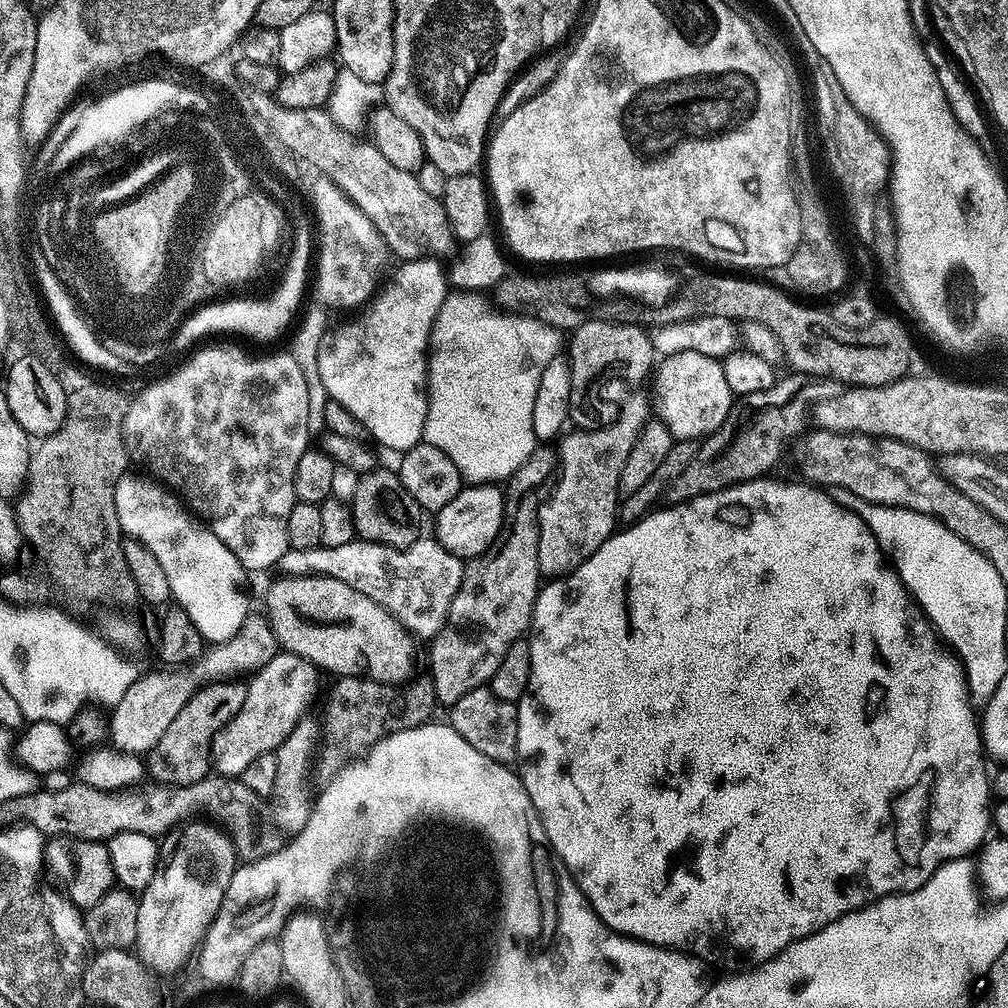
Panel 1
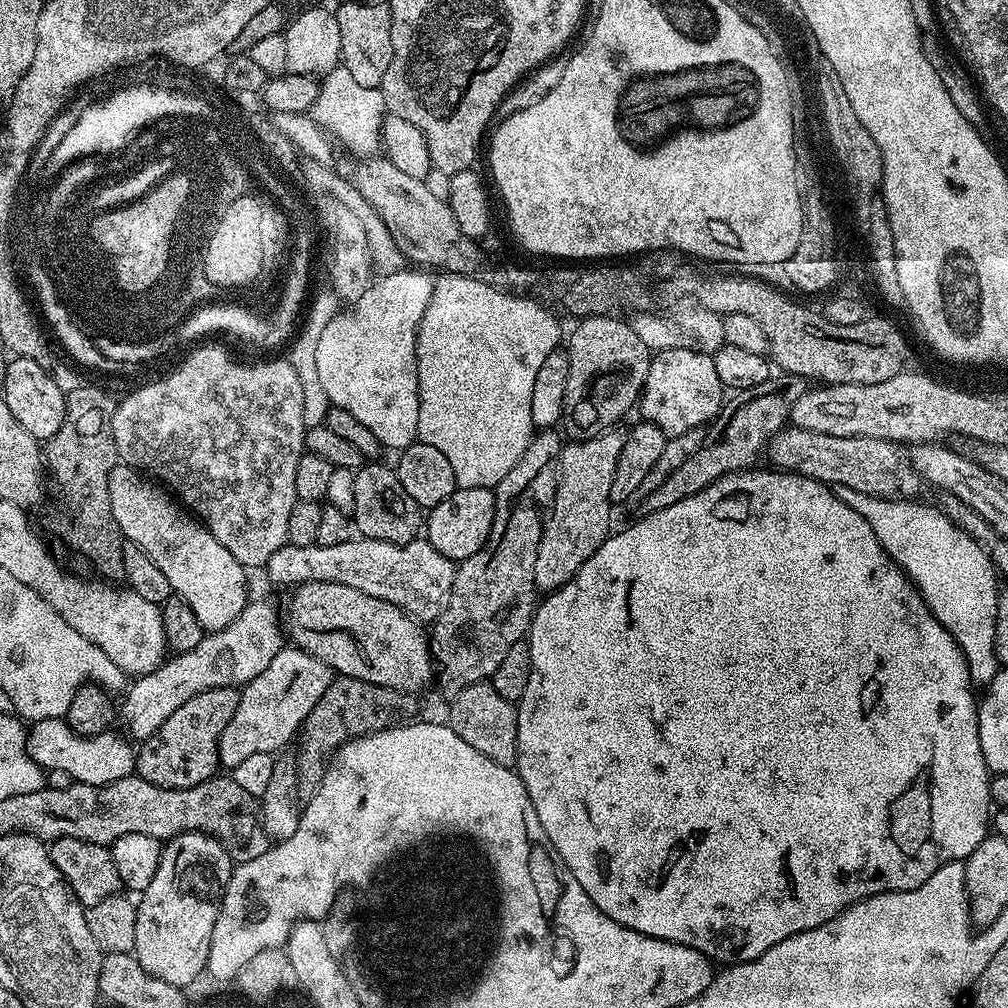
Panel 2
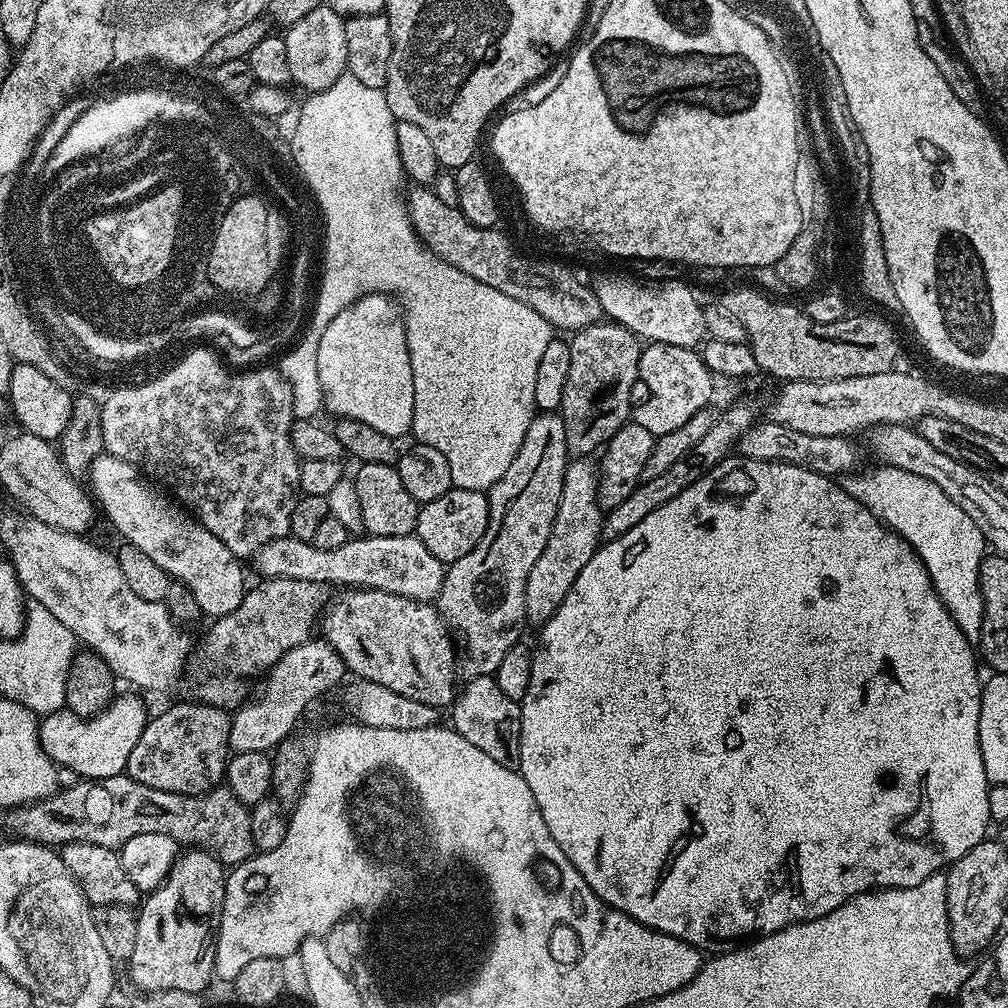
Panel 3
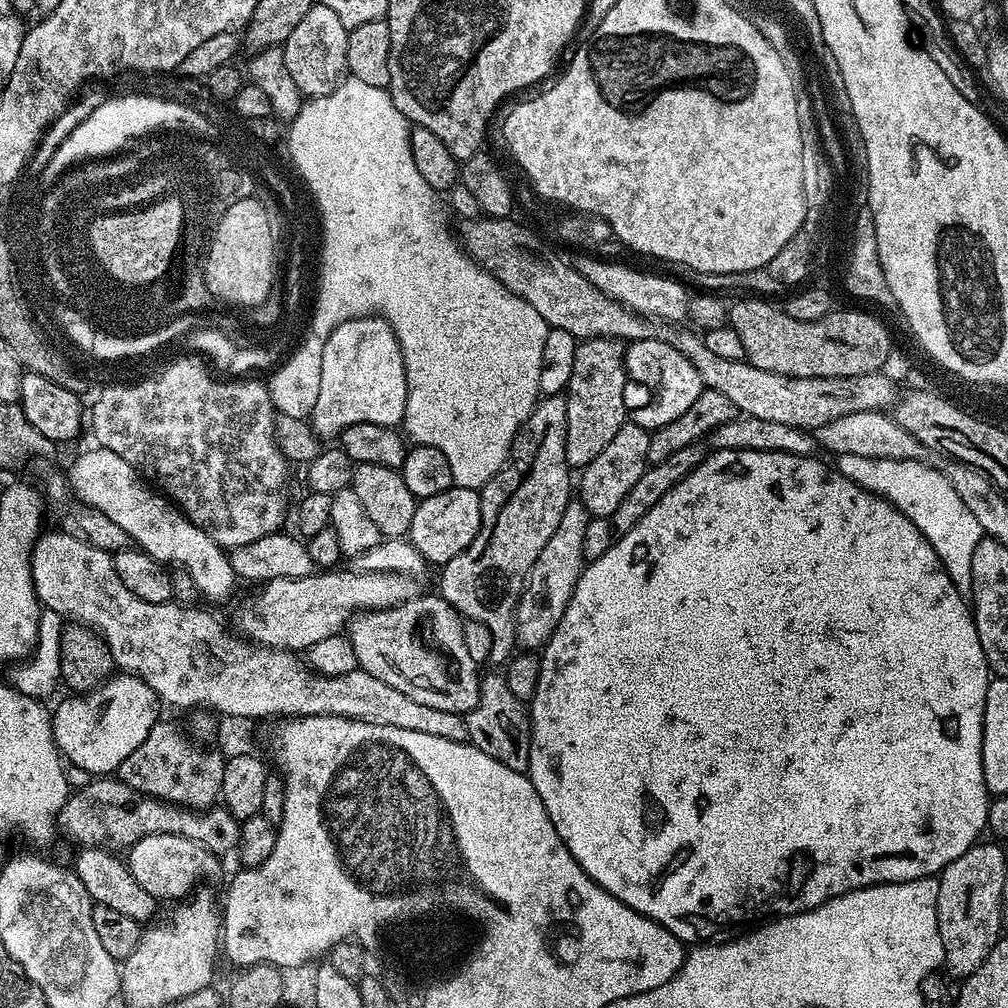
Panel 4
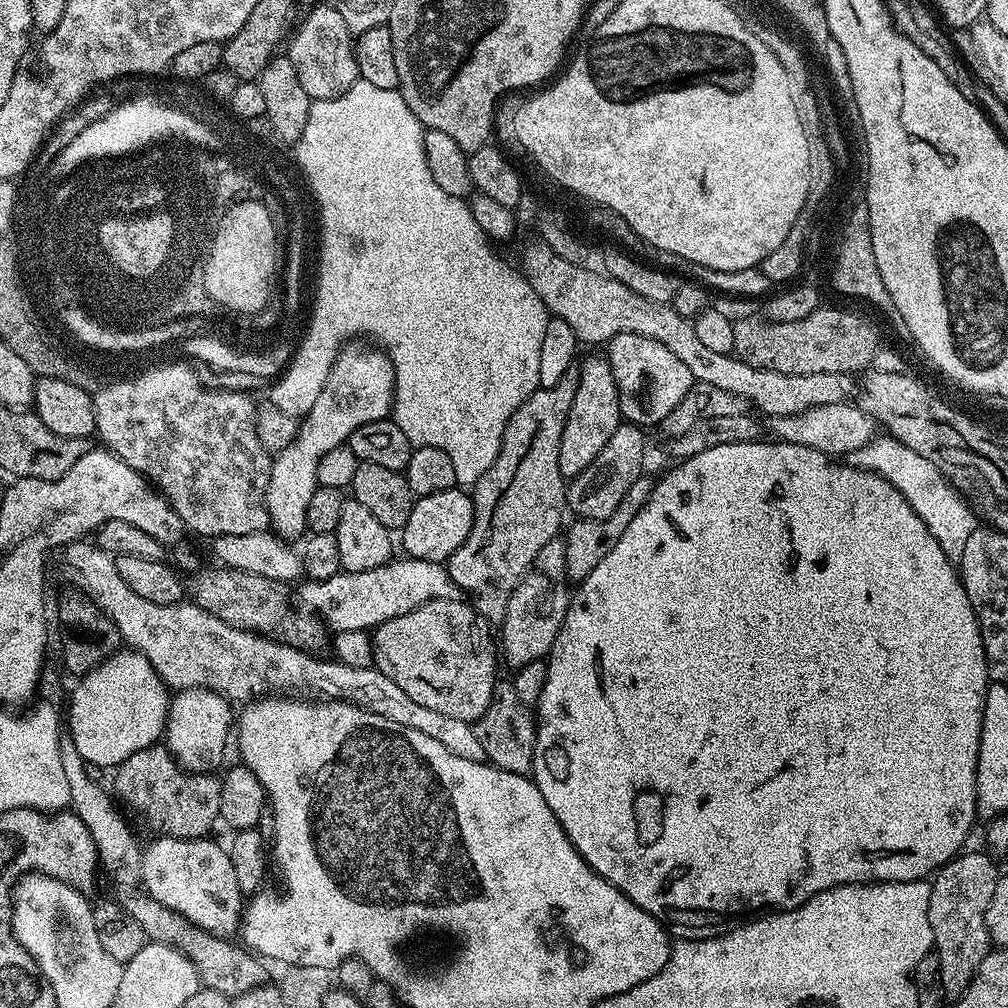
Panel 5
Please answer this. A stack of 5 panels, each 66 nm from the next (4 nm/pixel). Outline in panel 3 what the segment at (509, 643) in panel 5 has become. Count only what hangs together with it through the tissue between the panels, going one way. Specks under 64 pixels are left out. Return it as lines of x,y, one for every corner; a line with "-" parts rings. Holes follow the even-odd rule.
576,458
569,463
546,550
538,554
538,562
534,562
530,578
526,578
526,614
529,625
545,624
552,617
562,598
570,594
570,586
574,586
574,578
578,578
582,566
590,562
590,558
600,547
600,531
604,525
605,513
598,498
599,485
600,474
595,459

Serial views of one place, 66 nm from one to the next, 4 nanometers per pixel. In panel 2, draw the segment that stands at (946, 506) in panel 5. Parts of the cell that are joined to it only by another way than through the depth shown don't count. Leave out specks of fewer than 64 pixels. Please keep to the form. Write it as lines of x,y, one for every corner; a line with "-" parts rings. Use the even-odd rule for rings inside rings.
835,486
837,498
846,502
874,530
878,542
888,551
896,564
899,564
908,579
920,589
928,609
942,622
942,626
958,642
962,654
968,663
968,673
976,686
987,686
998,671
996,659
996,615
1000,592
996,588
998,573
993,565
991,556
973,536
968,536
953,522
939,507
931,508
928,504
919,504
916,498
889,498
887,496
871,496
858,490
850,490
850,486

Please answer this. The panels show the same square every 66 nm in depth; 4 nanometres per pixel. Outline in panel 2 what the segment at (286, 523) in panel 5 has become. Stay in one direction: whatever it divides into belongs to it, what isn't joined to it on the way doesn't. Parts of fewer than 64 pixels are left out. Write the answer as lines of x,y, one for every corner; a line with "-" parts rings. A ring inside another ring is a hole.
406,268
381,280
373,279
357,300
337,316
329,315
314,350
325,401
354,414
362,426
374,430
374,438
385,449
395,450
403,450
417,439
420,391
416,339
434,287
433,277
424,273
427,271

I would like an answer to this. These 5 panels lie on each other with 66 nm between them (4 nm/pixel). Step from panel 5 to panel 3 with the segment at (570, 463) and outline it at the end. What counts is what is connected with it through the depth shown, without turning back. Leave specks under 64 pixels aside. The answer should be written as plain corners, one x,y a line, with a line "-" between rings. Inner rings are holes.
601,322
581,328
568,340
570,346
570,374
566,374
566,390
562,390
562,402
558,414
566,426
566,446
569,457
588,458
592,451
603,449
608,439
621,426
629,423
630,409
633,407
632,387
637,387
640,379
640,349
642,341
631,330
621,324

